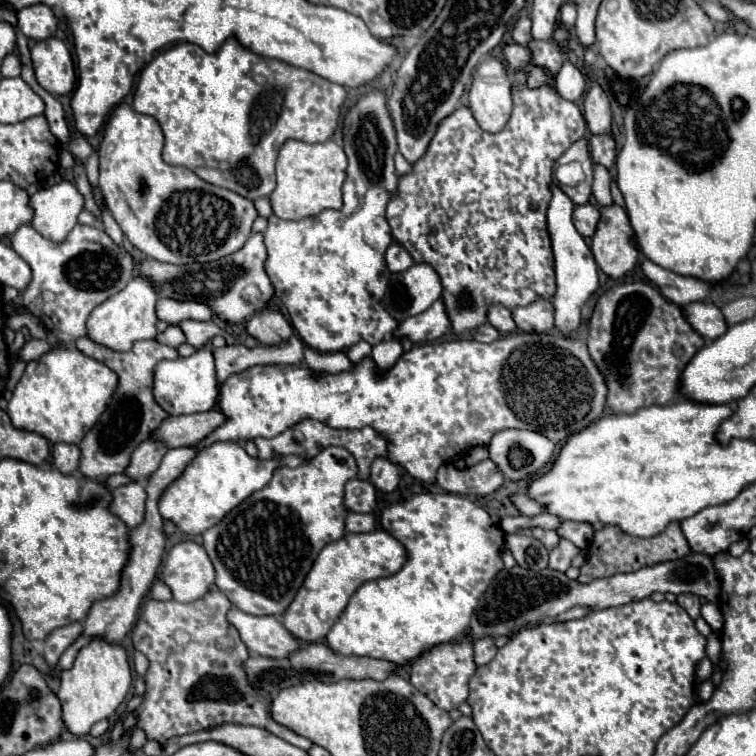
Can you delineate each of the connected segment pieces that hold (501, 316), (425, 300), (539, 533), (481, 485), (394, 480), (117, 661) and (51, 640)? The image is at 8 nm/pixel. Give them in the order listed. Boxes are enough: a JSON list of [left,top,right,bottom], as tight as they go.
[[486,304,518,334],[382,264,442,322],[530,528,560,550],[438,460,504,494],[370,458,400,492],[58,638,132,736],[44,622,82,666]]

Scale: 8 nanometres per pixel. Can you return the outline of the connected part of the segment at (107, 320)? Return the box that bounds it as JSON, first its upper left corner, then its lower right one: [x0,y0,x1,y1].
[88,274,158,352]

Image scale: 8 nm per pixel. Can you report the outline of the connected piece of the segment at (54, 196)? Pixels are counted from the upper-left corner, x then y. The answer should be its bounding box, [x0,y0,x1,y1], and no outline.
[30,180,84,242]

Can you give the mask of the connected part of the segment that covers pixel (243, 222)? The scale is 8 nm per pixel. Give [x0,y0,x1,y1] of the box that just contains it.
[100,102,258,264]

